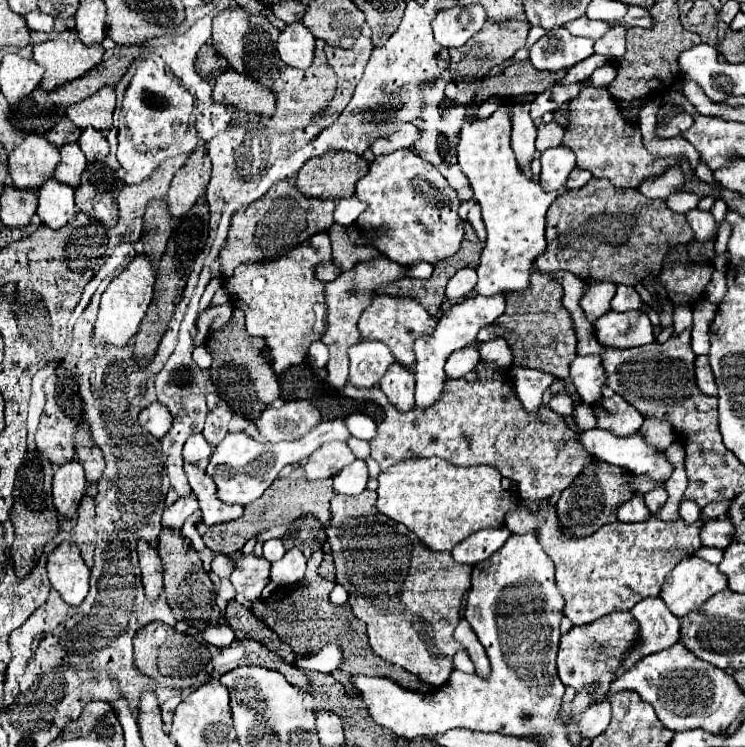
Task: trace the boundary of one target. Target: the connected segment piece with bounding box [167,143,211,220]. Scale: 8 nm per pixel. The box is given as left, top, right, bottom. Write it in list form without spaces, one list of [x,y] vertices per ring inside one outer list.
[[[199,143],[197,151],[189,155],[185,165],[175,173],[171,189],[167,193],[169,211],[175,220],[186,215],[195,201],[205,193],[211,177],[211,159],[205,151],[205,143]]]

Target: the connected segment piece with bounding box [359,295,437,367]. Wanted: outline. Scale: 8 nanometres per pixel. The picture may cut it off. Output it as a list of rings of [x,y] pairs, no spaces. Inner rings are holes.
[[[375,295],[371,305],[363,311],[363,315],[359,319],[359,331],[361,331],[363,339],[373,339],[373,341],[385,343],[399,363],[403,363],[405,367],[413,367],[413,363],[415,363],[413,343],[419,335],[431,333],[435,329],[435,323],[437,323],[437,319],[433,315],[429,315],[427,309],[411,297]]]

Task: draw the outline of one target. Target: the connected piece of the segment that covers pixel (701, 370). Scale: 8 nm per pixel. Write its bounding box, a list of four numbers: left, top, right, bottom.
[695,355,717,397]

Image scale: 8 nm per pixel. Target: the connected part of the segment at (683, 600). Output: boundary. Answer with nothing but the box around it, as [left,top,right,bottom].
[661,557,727,619]

